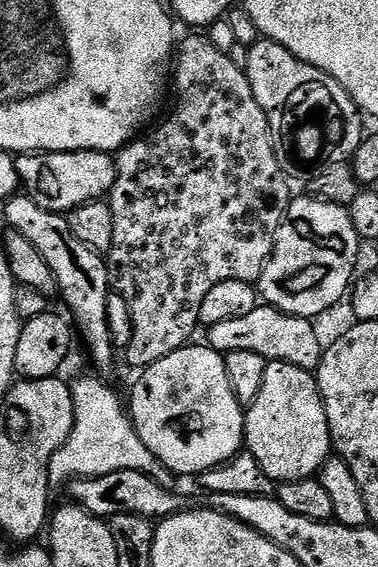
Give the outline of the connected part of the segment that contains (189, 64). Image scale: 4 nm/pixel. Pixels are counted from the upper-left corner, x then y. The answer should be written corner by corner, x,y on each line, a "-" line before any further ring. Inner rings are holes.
191,34
184,44
182,41
178,45
177,59
173,64
173,84
175,80
179,97
175,100
171,117
156,132
148,131
140,135
124,148
120,148
115,156
115,184
109,193
109,203
113,210
113,246
105,253
105,259
111,291
121,294
121,298
125,298
125,306
129,306
133,334
125,356
135,370
145,369
153,362
161,362
161,358
173,354
190,341
187,339
194,334
195,328
200,327
201,302
205,302
205,294
209,294
213,286
230,280
258,281
263,267
271,258
271,251
275,248
275,235
293,199
290,188
292,185
275,157
275,143
271,140
271,127
267,116
253,98
253,86
249,86
246,71
240,65
238,68
231,59
228,53
217,50
217,46
213,46
213,42
206,35

